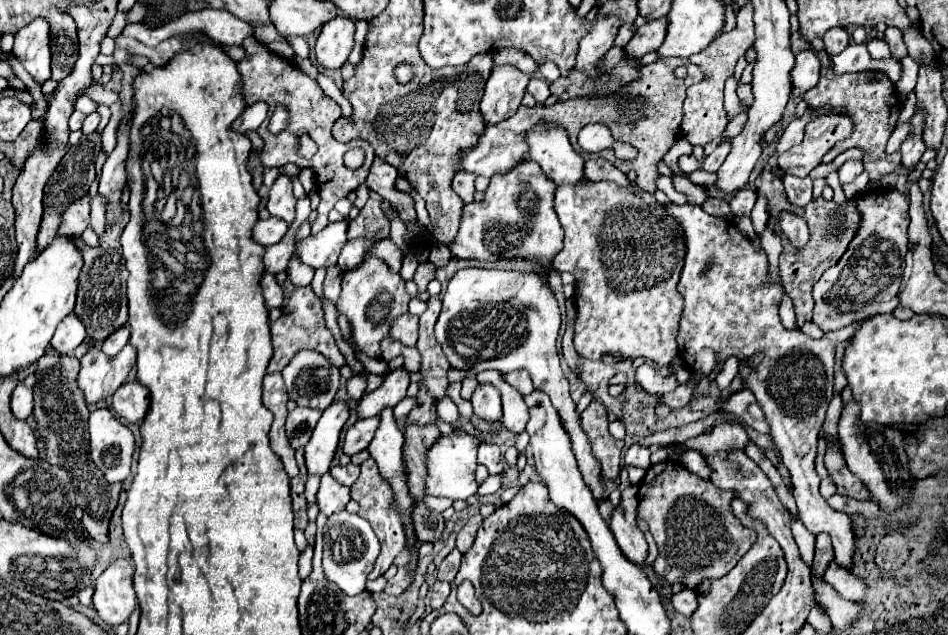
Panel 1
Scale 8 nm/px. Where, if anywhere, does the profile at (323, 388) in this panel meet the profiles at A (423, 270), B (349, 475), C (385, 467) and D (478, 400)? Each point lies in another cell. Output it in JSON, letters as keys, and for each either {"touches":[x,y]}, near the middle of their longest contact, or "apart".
{"A":"apart","B":"apart","C":"apart","D":"apart"}

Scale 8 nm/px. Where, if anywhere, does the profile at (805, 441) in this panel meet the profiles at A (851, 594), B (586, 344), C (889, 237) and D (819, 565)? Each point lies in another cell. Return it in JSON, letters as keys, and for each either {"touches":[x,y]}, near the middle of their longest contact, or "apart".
{"A":{"touches":[841,566]},"B":{"touches":[680,273]},"C":{"touches":[841,327]},"D":{"touches":[830,542]}}

